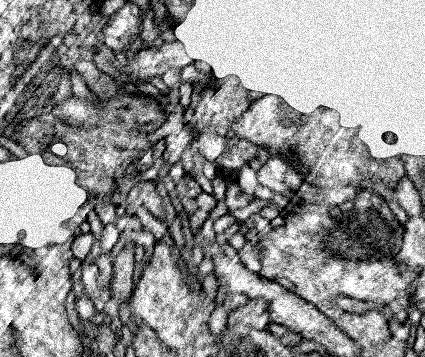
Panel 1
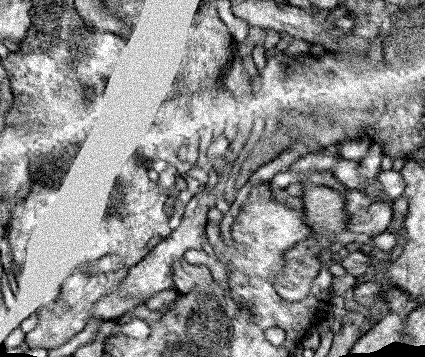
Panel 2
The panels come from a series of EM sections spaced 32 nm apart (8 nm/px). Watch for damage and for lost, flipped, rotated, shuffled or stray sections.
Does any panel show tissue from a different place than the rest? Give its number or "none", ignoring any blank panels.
none

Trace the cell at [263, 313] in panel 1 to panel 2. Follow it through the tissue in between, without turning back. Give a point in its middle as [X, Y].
[186, 274]

